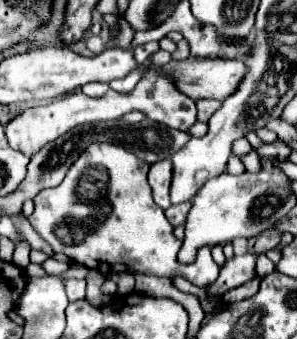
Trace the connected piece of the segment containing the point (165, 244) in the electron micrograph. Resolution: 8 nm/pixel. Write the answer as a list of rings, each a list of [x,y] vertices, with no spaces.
[[[108,142],[90,144],[76,164],[68,170],[66,178],[56,188],[46,188],[34,198],[34,214],[30,216],[32,228],[54,248],[54,252],[66,254],[78,264],[98,270],[102,274],[112,272],[130,272],[130,274],[146,274],[146,276],[182,276],[190,280],[194,286],[208,286],[218,276],[218,264],[210,256],[210,248],[200,248],[196,260],[190,264],[178,262],[180,240],[172,234],[172,224],[166,220],[164,210],[154,204],[150,184],[146,180],[150,164],[140,160],[136,154]]]

